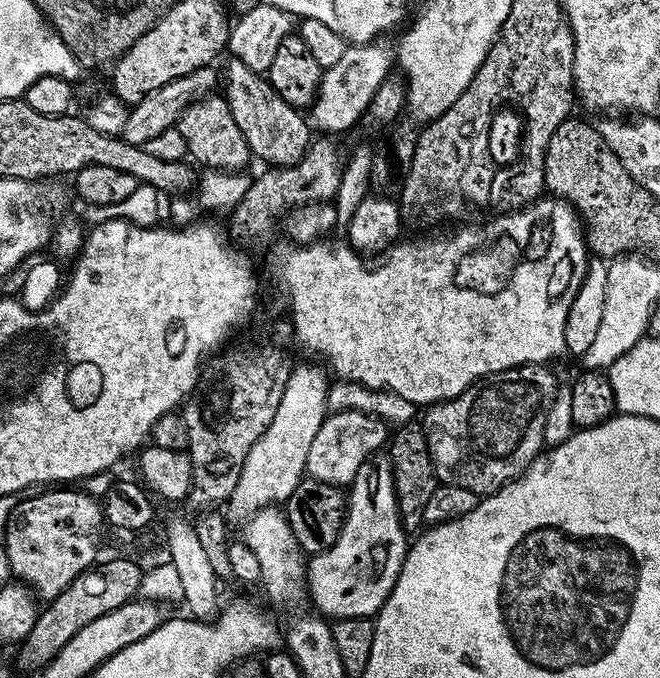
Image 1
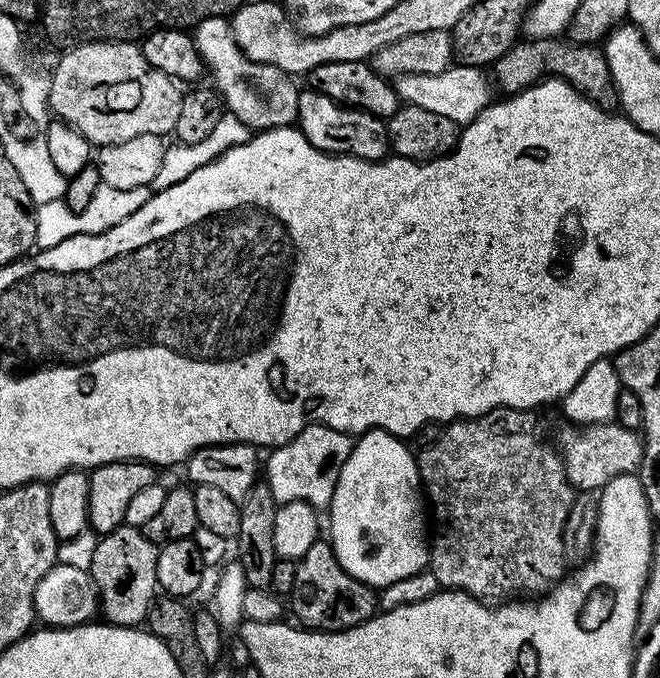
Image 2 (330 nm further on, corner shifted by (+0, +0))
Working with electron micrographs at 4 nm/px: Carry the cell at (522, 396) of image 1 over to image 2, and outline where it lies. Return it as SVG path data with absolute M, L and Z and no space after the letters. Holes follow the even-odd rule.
M617 422L590 424L583 430L576 426L564 426L560 432L558 451L564 458L568 480L573 489L602 489L614 478L633 475L644 459L644 441L639 431L624 428Z

